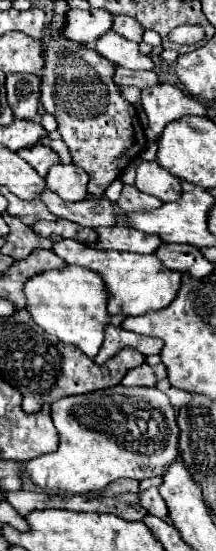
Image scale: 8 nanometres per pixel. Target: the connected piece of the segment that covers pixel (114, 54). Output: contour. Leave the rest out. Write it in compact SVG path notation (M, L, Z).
M108 30L106 34L102 34L94 42L94 48L106 60L120 64L124 68L130 68L130 70L152 70L152 66L154 66L150 56L140 54L136 42L126 40L124 36L116 34L114 30Z

